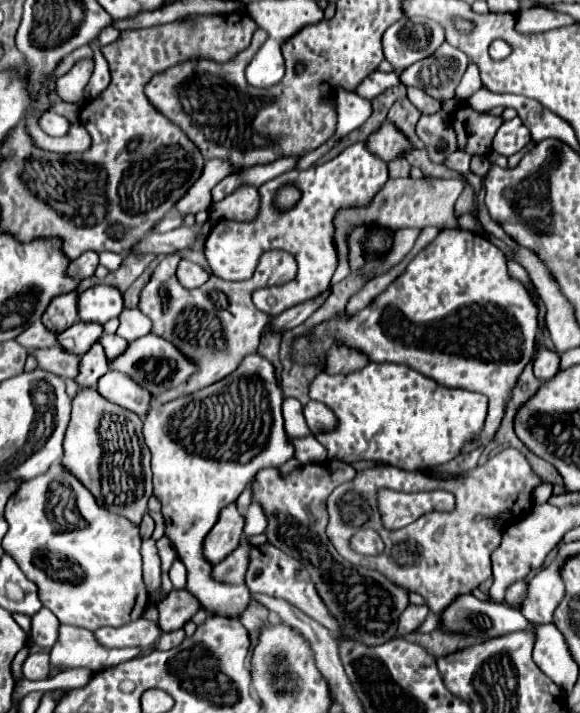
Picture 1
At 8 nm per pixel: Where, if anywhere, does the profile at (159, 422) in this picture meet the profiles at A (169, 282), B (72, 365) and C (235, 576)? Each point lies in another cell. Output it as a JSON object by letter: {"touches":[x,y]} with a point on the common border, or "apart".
{"A":{"touches":[221,379]},"B":"apart","C":{"touches":[223,581]}}

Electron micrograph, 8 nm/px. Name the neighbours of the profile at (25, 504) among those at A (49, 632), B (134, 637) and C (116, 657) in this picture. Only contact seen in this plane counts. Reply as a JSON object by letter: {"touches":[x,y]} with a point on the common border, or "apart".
{"A":{"touches":[52,613]},"B":{"touches":[117,626]},"C":{"touches":[76,625]}}

